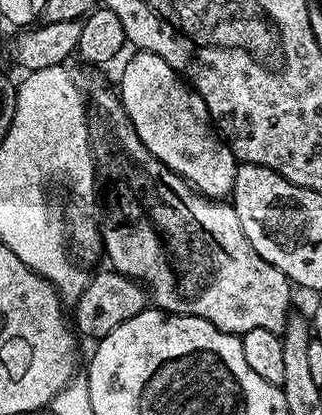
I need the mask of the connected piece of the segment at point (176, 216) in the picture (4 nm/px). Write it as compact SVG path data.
M114 89L99 90L95 95L90 95L87 102L87 136L91 143L91 155L95 158L95 172L98 181L101 183L101 194L103 190L103 202L107 205L107 223L102 223L101 233L103 236L103 248L105 258L108 258L110 269L115 270L118 274L123 274L127 278L132 278L134 282L142 284L150 298L158 309L166 310L168 314L192 314L198 318L209 320L218 330L224 330L227 334L237 334L242 336L253 328L269 328L269 332L282 335L283 329L287 326L287 320L292 313L291 307L291 290L292 283L281 273L273 264L267 263L253 250L245 231L241 228L241 223L237 220L237 212L231 204L223 200L212 200L210 204L205 204L205 197L199 193L194 186L190 186L180 174L174 174L169 167L161 164L149 148L140 146L137 128L133 128L133 120L125 112L122 100L119 99L118 93Z

